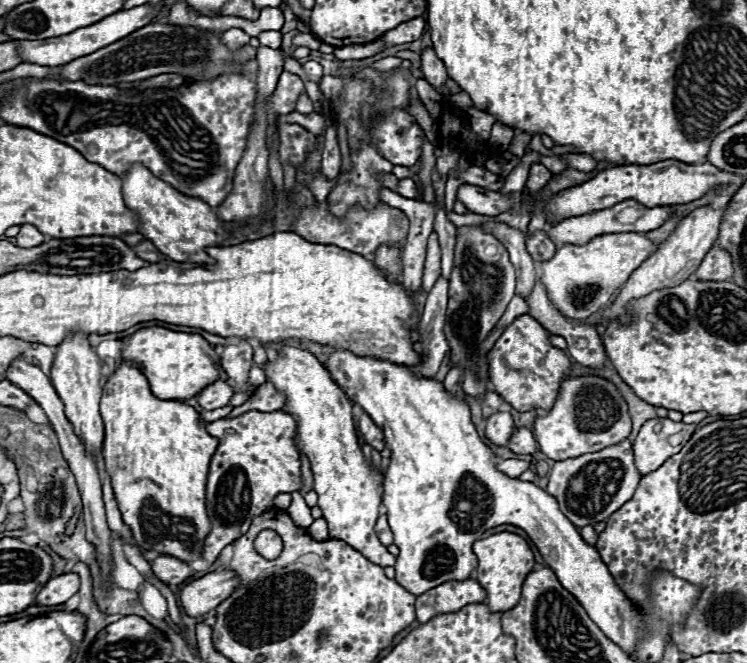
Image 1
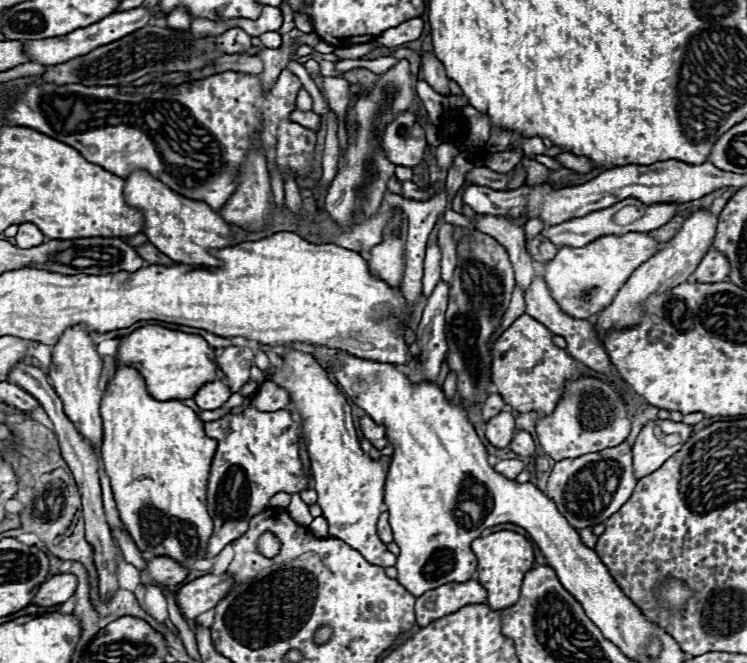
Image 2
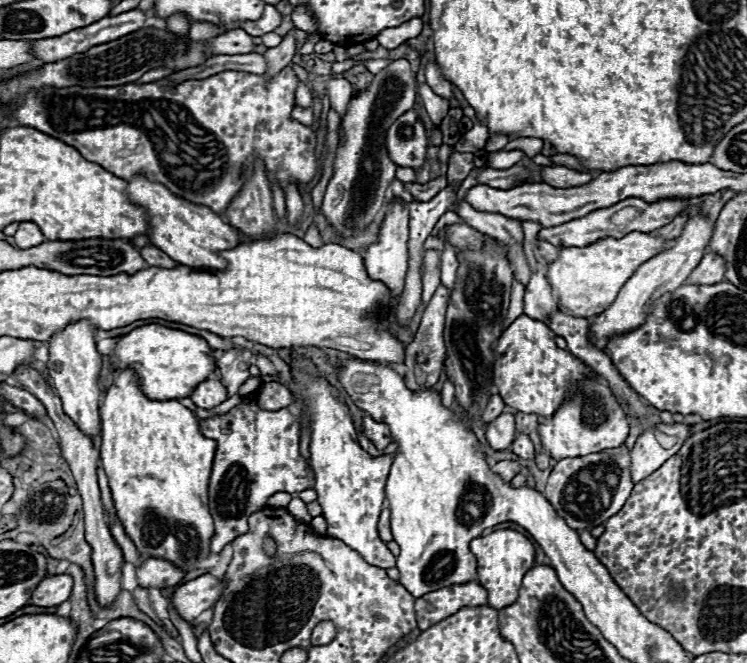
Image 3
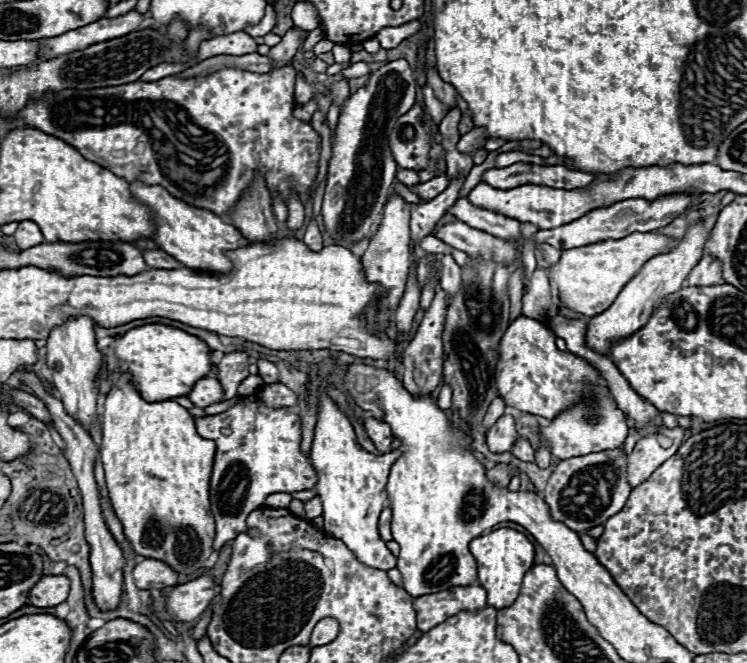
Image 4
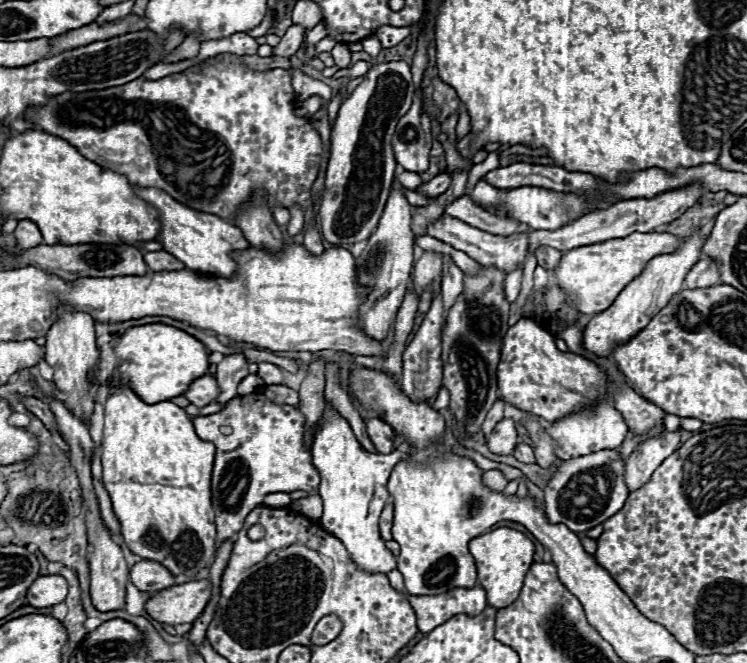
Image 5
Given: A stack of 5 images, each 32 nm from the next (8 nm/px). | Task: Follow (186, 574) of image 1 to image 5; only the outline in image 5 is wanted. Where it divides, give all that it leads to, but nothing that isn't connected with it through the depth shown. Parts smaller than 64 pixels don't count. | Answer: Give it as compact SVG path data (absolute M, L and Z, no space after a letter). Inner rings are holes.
M148 560L136 562L130 570L130 578L132 578L132 584L144 592L158 592L176 584L174 574L170 574L166 566L160 566L160 562L148 562Z

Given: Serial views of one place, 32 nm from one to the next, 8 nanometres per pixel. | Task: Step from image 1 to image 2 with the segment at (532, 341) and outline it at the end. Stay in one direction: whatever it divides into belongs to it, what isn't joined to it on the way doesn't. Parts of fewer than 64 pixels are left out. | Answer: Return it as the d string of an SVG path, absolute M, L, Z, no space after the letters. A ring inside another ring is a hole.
M524 314L512 322L508 330L496 340L492 348L492 382L498 394L518 412L544 412L550 414L558 404L564 384L568 380L580 378L578 362L558 346L552 344L552 332L536 322L532 316Z

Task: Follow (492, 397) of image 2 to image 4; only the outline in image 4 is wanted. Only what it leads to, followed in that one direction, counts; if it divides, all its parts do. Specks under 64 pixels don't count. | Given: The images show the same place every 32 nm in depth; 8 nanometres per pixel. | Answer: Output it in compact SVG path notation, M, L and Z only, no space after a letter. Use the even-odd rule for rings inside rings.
M496 396L494 400L492 400L492 406L488 406L488 412L486 412L486 416L484 416L484 420L482 420L482 424L484 424L484 428L488 430L502 414L504 414L504 400L500 398L500 396Z

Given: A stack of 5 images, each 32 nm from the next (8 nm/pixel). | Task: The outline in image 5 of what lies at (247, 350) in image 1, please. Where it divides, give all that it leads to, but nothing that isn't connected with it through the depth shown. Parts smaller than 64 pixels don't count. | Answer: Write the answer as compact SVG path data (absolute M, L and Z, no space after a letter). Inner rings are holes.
M228 354L224 356L224 360L218 364L218 372L216 372L216 380L220 386L220 396L218 396L218 404L226 404L228 400L232 400L236 396L236 388L238 384L248 376L248 360L244 354Z

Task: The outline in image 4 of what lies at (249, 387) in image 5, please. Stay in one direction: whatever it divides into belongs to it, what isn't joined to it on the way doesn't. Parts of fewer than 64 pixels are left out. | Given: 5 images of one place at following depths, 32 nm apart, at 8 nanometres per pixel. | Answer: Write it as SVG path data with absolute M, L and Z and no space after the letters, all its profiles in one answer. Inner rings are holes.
M248 376L248 378L238 386L238 396L250 396L250 394L254 394L262 384L264 384L264 382L262 382L260 376Z

